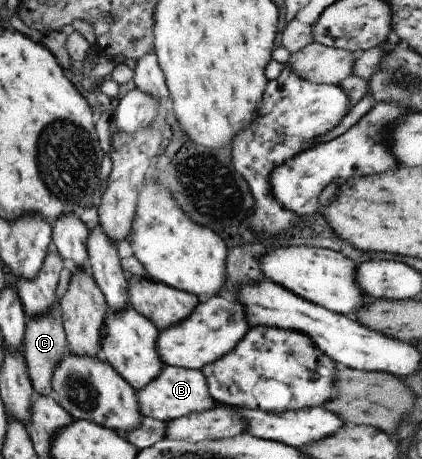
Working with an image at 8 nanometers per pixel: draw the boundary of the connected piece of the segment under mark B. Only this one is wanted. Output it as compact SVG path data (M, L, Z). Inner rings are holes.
M165 365L162 372L146 388L136 391L138 406L143 416L168 422L202 410L210 410L216 401L208 392L205 374L198 369L187 369Z

